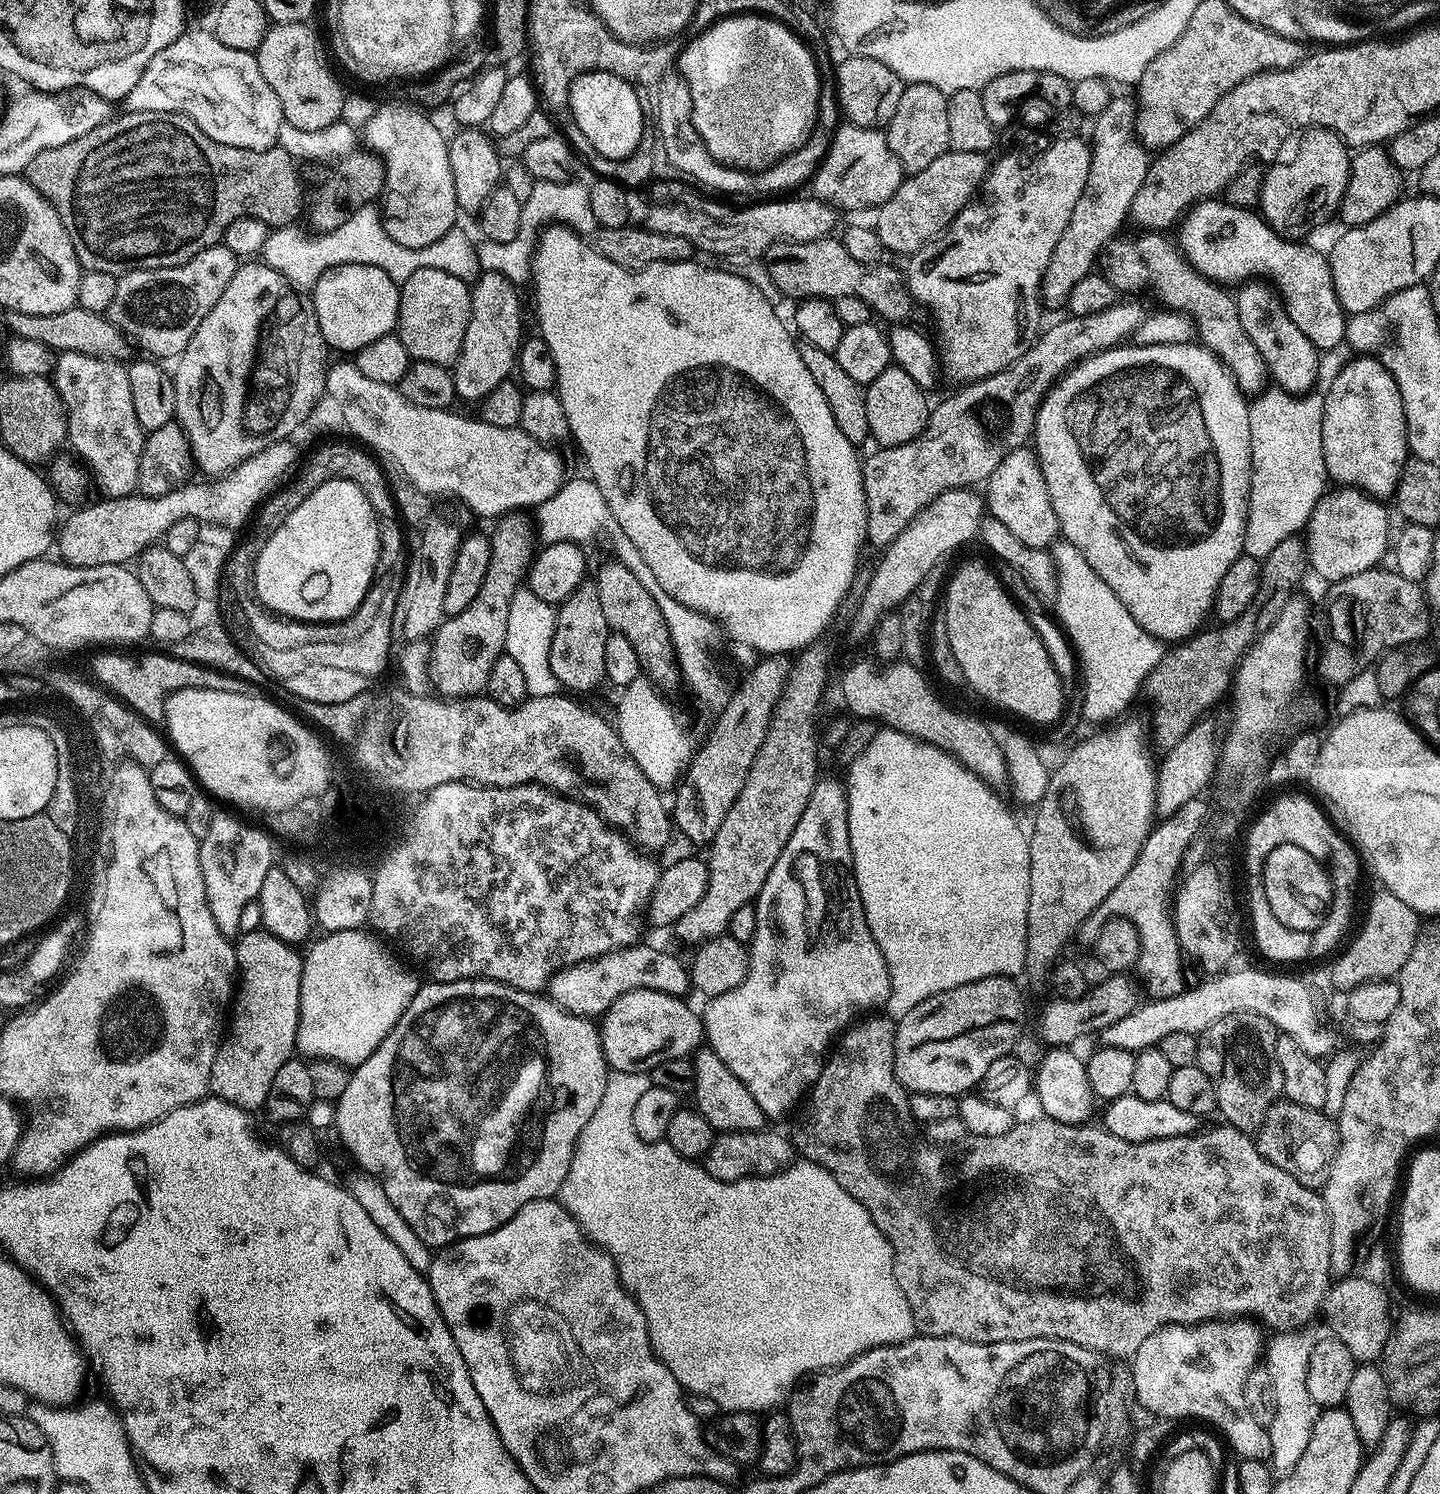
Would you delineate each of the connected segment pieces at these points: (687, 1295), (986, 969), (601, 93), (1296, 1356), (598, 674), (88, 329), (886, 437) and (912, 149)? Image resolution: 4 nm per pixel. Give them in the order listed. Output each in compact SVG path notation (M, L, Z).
M644 1070L636 1072L613 1071L611 1075L609 1075L608 1081L606 1082L606 1090L602 1094L602 1102L598 1102L598 1110L594 1110L594 1114L590 1114L590 1122L586 1122L582 1134L576 1140L576 1150L572 1155L570 1170L560 1187L558 1199L560 1203L564 1205L565 1210L578 1221L581 1230L584 1231L584 1235L587 1236L592 1243L599 1244L600 1247L616 1261L616 1267L620 1269L621 1284L632 1293L633 1298L636 1299L640 1308L646 1314L648 1333L652 1338L652 1348L656 1351L656 1357L668 1367L670 1374L674 1374L674 1378L679 1382L681 1388L687 1390L689 1393L714 1398L718 1408L724 1412L754 1412L760 1414L763 1413L763 1408L772 1410L777 1406L783 1405L793 1389L801 1383L802 1378L807 1377L809 1374L815 1374L829 1368L838 1368L841 1364L848 1363L849 1360L853 1360L856 1356L860 1356L864 1352L869 1352L871 1348L879 1348L885 1344L901 1344L904 1340L912 1339L916 1332L914 1314L910 1310L910 1306L906 1302L906 1298L902 1294L902 1290L894 1278L894 1270L892 1269L892 1247L890 1246L890 1242L884 1237L882 1230L878 1230L878 1226L874 1226L874 1218L870 1218L868 1211L866 1211L854 1197L850 1194L846 1194L846 1190L842 1190L842 1186L838 1186L838 1182L835 1178L831 1176L822 1165L811 1162L796 1162L786 1168L783 1172L776 1173L775 1176L750 1176L747 1180L735 1180L729 1184L722 1182L721 1180L715 1180L703 1166L686 1159L684 1156L679 1156L668 1143L657 1142L655 1144L648 1144L642 1138L638 1138L638 1134L634 1130L634 1106L637 1105L638 1098L642 1098L642 1094L646 1094L646 1090L649 1086L650 1076L649 1073Z
M891 730L877 731L874 742L862 750L857 760L851 761L852 768L846 775L848 789L848 829L852 847L852 871L856 878L858 894L866 914L866 922L886 958L890 974L890 994L886 1012L889 1017L899 1018L910 1014L918 1002L926 1002L939 992L954 990L954 986L966 986L966 982L978 982L991 976L1019 977L1028 962L1028 903L1030 902L1030 850L1028 836L1020 829L1020 824L1008 813L1008 808L995 796L993 789L975 772L955 760L949 752L904 733Z
M586 72L567 89L568 104L576 119L576 128L588 139L591 151L608 159L627 161L631 152L644 140L644 108L640 105L641 93L630 80L615 76L614 73Z
M1282 1334L1278 1340L1266 1348L1266 1367L1270 1370L1270 1378L1274 1378L1274 1394L1278 1397L1278 1410L1274 1414L1274 1422L1268 1428L1272 1443L1272 1471L1277 1477L1284 1477L1294 1470L1294 1466L1302 1454L1306 1454L1306 1442L1310 1442L1310 1434L1314 1430L1314 1422L1320 1417L1321 1409L1310 1398L1310 1390L1306 1390L1306 1366L1308 1365L1309 1345L1299 1340L1299 1335Z
M585 581L561 603L556 615L554 638L550 642L550 670L554 670L554 678L558 678L561 689L588 692L605 683L604 659L609 635L596 583Z
M82 307L67 308L61 314L34 315L22 314L20 311L3 311L4 324L12 336L29 338L34 342L41 342L54 352L78 352L91 356L102 356L106 360L123 357L123 352L130 348L123 333L120 333L107 317L99 312L91 312Z
M895 366L882 370L882 374L878 374L878 378L864 388L869 437L873 441L876 439L880 448L888 448L920 436L927 426L930 413L930 403L924 396L927 396L925 389L920 388L918 382L906 374L906 370Z
M908 84L902 98L898 98L898 110L886 126L888 145L903 165L905 173L926 170L934 158L949 151L950 121L948 118L948 96L929 84Z

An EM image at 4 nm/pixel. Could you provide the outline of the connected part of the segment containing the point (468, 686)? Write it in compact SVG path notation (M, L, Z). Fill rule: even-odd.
M449 616L434 633L429 647L429 659L426 674L430 684L434 684L437 692L445 699L471 699L481 695L488 687L489 676L492 673L494 662L501 655L506 630L505 617L499 616Z

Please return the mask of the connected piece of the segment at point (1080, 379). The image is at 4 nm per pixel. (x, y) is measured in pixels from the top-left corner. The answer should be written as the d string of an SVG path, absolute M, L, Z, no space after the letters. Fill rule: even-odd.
M1133 343L1131 345L1132 348L1128 347L1117 346L1107 348L1105 352L1097 352L1094 356L1085 356L1079 364L1073 364L1059 380L1053 383L1052 387L1048 389L1047 396L1040 402L1040 409L1036 411L1034 451L1036 457L1040 460L1040 469L1046 478L1050 502L1054 506L1054 514L1060 523L1060 536L1067 543L1073 544L1082 554L1082 558L1086 558L1086 562L1090 562L1090 566L1094 566L1094 574L1098 574L1098 578L1102 578L1102 582L1106 582L1106 586L1110 586L1110 590L1114 590L1114 594L1118 594L1118 598L1124 603L1126 610L1130 610L1134 622L1138 622L1138 626L1142 626L1142 630L1146 630L1151 636L1155 636L1161 642L1169 642L1168 640L1183 642L1203 625L1200 623L1203 622L1204 615L1209 615L1212 601L1216 599L1216 591L1222 582L1222 574L1226 574L1226 570L1230 570L1230 566L1241 556L1244 550L1244 524L1248 521L1247 498L1248 491L1252 485L1252 447L1250 446L1250 418L1248 417L1249 401L1244 393L1240 391L1235 378L1231 376L1228 369L1217 360L1212 352L1209 352L1207 348L1199 343L1171 344L1170 346L1146 346L1145 344Z

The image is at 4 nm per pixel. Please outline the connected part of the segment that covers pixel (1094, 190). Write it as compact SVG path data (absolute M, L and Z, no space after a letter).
M1116 94L1113 95L1110 106L1106 106L1106 110L1102 110L1102 114L1095 117L1093 124L1096 125L1092 128L1092 136L1090 135L1092 161L1090 162L1090 170L1086 178L1086 186L1074 206L1074 214L1070 214L1070 222L1066 226L1066 230L1062 230L1062 238L1058 240L1058 246L1054 248L1050 266L1044 275L1042 300L1044 296L1045 302L1052 308L1058 307L1059 304L1060 307L1067 305L1070 290L1074 288L1081 278L1093 271L1092 263L1095 260L1097 263L1098 257L1103 253L1106 245L1121 231L1119 228L1123 226L1124 219L1126 221L1129 219L1132 203L1134 202L1134 194L1138 194L1138 190L1148 173L1150 163L1149 149L1140 143L1140 138L1137 135L1137 113L1138 108L1134 103L1133 97L1131 100L1128 96Z

